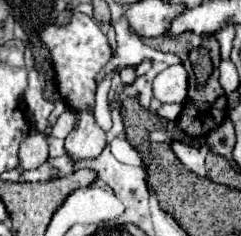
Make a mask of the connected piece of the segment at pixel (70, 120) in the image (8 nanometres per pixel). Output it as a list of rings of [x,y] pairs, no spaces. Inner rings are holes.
[[[66,108],[66,110],[60,114],[58,122],[54,124],[52,136],[56,136],[56,138],[66,138],[72,128],[74,128],[74,112],[72,112],[70,108]]]

